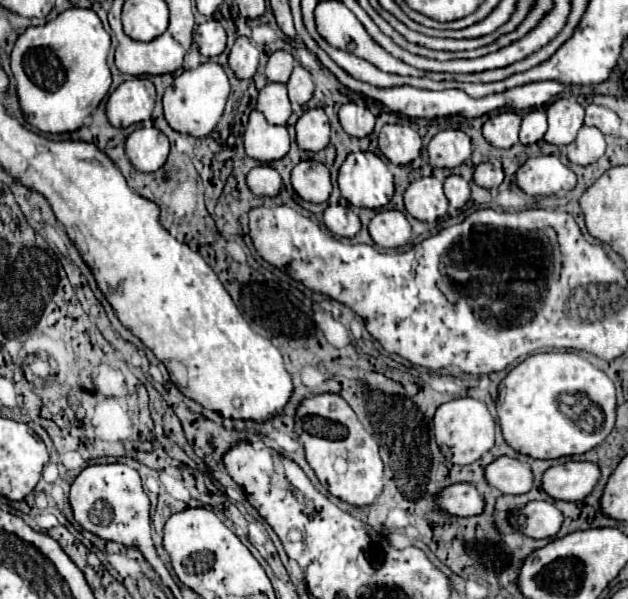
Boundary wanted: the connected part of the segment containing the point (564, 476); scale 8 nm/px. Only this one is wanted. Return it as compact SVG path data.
M565 462L545 470L541 488L555 500L583 500L599 480L599 466L593 462Z

